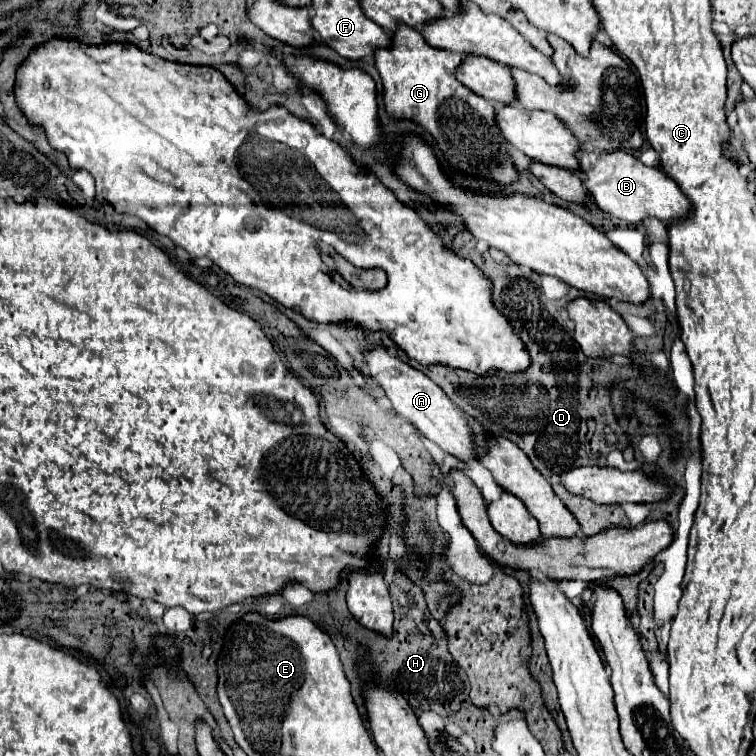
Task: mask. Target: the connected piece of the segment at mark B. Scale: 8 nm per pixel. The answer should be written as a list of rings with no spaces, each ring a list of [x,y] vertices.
[[[578,150],[576,158],[580,164],[578,172],[584,188],[588,190],[596,206],[606,214],[612,214],[630,224],[638,224],[646,216],[670,222],[674,220],[674,216],[686,216],[686,212],[690,210],[686,196],[682,196],[680,188],[668,176],[664,176],[654,166],[642,164],[636,156],[624,150],[612,150],[612,152]]]

